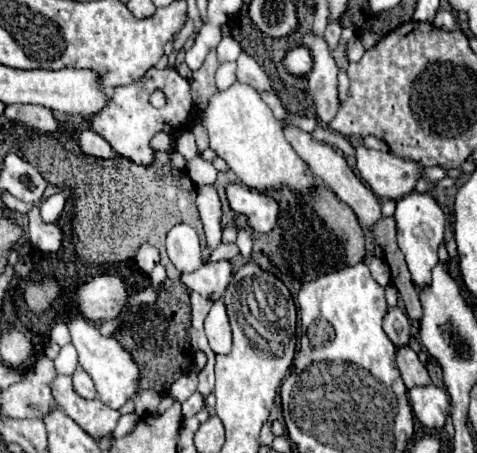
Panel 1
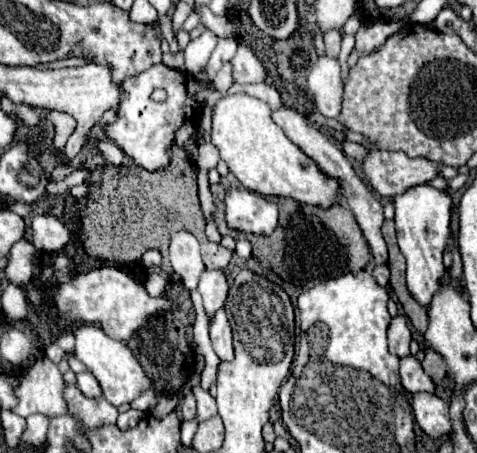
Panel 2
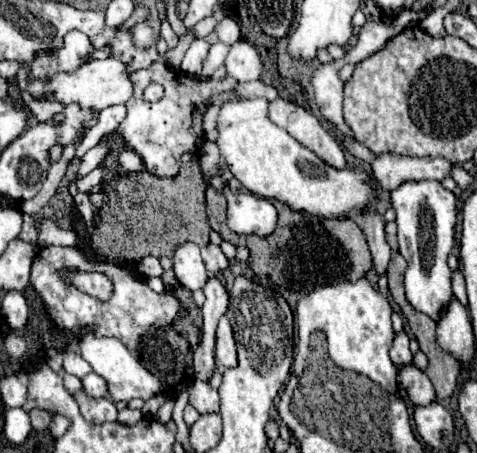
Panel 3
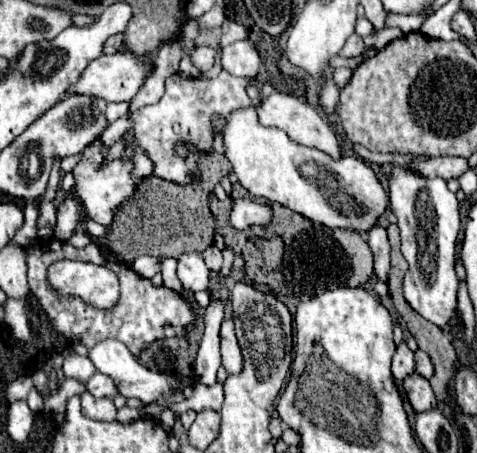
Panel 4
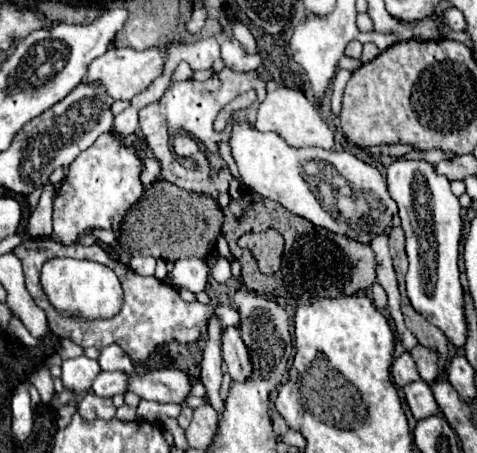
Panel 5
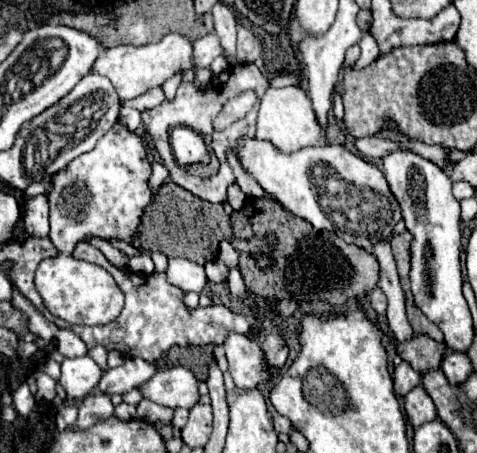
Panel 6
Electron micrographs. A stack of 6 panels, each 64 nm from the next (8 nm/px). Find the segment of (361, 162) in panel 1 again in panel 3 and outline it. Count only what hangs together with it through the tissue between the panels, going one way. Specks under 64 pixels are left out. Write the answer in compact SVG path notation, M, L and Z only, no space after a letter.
M394 152L378 154L370 166L374 182L386 192L412 180L442 180L452 168L444 158L410 158Z

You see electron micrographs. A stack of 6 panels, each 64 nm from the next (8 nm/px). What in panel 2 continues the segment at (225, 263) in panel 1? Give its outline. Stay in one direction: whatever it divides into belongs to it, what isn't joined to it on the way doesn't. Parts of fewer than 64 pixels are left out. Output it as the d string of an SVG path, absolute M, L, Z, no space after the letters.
M206 268L200 274L198 292L204 298L204 308L206 308L208 316L212 318L214 312L224 306L226 296L228 296L228 278L226 278L226 272L224 270L208 270Z

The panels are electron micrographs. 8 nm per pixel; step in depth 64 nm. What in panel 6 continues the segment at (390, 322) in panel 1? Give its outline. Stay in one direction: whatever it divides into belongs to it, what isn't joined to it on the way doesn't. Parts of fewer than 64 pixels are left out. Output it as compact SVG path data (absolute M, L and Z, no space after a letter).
M400 362L396 368L394 368L394 392L404 396L406 392L410 392L414 386L420 384L422 380L422 374L418 374L416 370L412 370L412 366L408 362Z

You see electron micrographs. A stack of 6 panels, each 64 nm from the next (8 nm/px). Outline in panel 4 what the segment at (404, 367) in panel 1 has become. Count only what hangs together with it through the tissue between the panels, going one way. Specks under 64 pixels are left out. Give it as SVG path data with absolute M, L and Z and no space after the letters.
M414 372L412 376L406 376L402 386L404 386L408 400L416 412L426 412L426 410L432 410L438 406L430 382L424 376L420 376L418 372Z

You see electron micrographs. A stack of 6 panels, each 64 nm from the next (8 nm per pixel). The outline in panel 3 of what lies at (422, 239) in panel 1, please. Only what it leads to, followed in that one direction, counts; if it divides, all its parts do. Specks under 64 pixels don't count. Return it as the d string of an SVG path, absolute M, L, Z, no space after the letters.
M404 182L392 194L392 208L396 210L398 224L398 244L400 254L406 258L408 268L404 276L408 302L438 320L442 310L452 298L452 270L446 258L454 246L454 226L456 226L456 198L440 182Z

